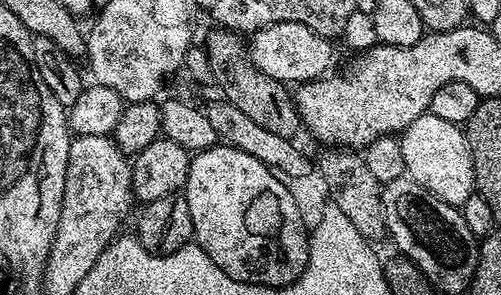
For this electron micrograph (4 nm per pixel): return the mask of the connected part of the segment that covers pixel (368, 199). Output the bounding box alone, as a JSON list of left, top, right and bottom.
[318,149,388,241]

